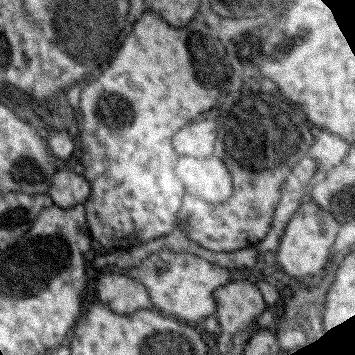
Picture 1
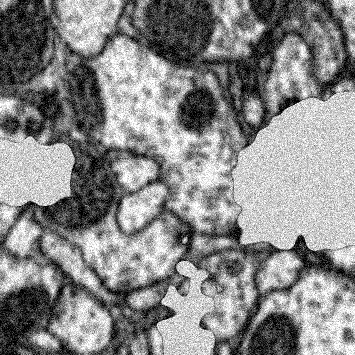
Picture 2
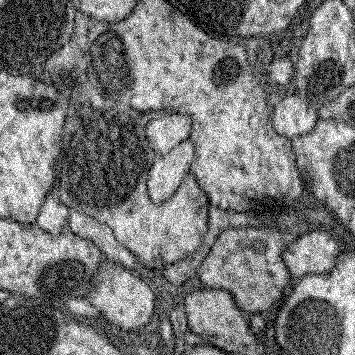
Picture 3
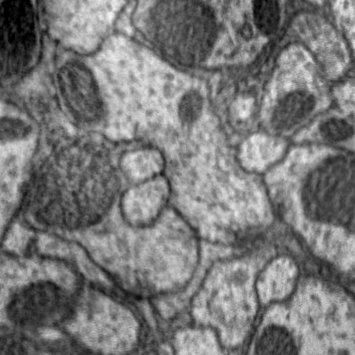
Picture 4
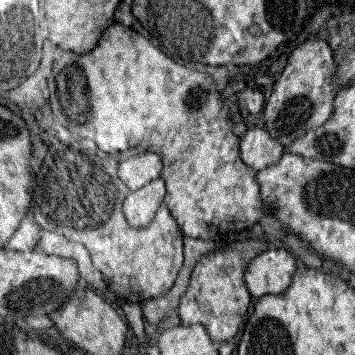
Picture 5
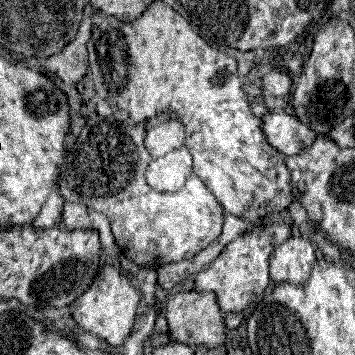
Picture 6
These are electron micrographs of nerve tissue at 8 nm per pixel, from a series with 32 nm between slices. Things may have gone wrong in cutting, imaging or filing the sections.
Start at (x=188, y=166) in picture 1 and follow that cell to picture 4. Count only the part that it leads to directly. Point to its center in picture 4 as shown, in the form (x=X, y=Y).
(x=141, y=202)

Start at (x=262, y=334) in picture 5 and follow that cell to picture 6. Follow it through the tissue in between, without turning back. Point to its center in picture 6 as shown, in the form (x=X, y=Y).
(x=313, y=348)

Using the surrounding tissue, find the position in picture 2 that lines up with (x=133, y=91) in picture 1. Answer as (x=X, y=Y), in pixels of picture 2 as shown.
(x=169, y=98)

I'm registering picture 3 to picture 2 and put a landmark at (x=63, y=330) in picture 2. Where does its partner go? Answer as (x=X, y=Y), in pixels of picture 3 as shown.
(x=102, y=299)

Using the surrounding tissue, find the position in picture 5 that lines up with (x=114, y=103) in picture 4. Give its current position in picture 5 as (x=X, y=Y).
(x=105, y=107)

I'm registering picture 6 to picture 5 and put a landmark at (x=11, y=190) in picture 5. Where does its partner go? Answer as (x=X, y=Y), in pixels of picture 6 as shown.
(x=43, y=165)

